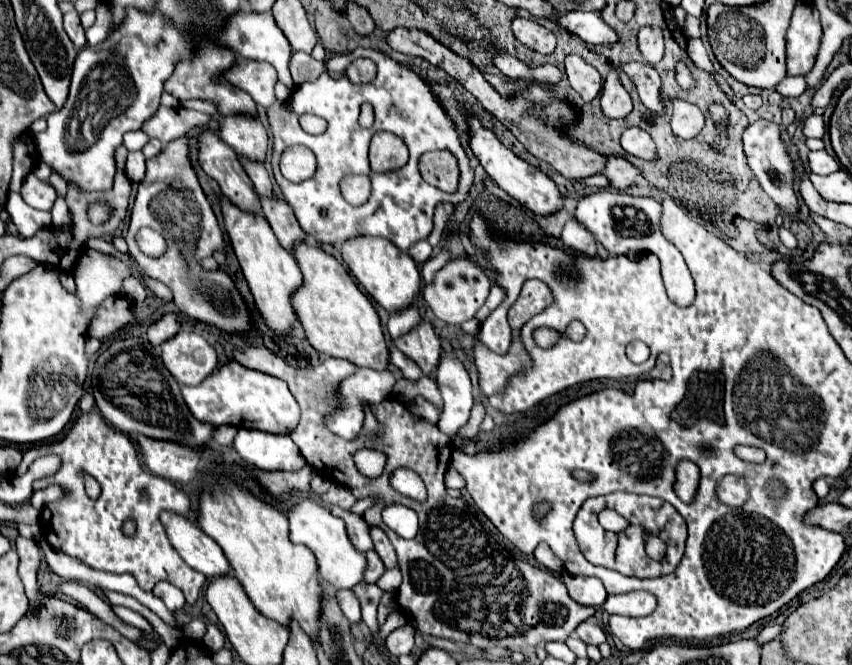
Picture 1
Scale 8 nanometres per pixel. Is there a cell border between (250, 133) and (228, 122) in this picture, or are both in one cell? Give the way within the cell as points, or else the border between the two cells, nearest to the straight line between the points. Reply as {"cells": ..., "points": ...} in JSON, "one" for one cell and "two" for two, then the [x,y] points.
{"cells":"one","points":[[239,129]]}

